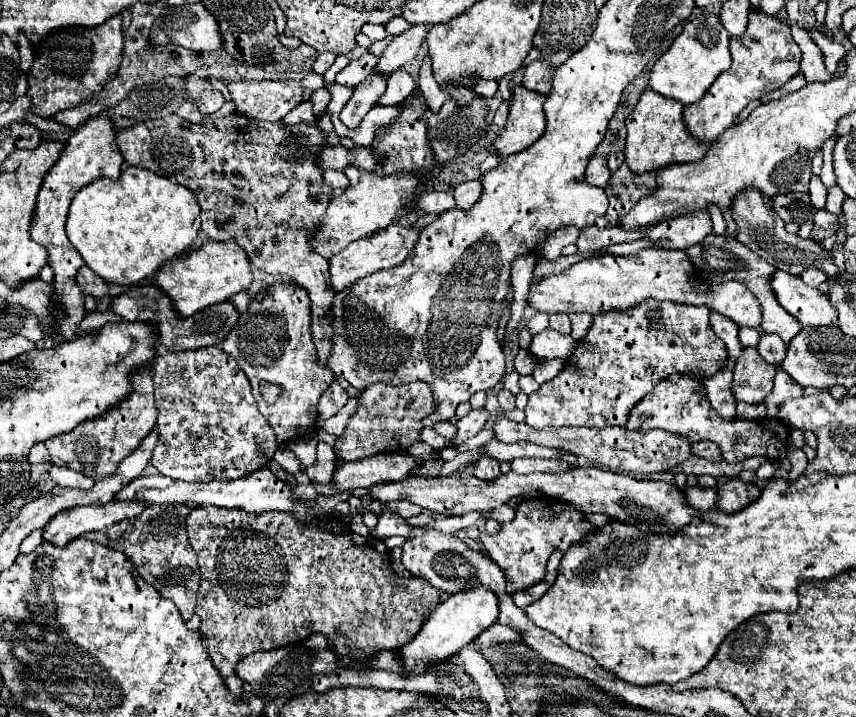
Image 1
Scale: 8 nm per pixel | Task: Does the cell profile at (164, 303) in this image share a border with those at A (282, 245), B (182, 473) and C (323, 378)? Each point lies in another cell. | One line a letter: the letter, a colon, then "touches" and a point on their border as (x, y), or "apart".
A: apart
B: touches (191, 349)
C: touches (229, 331)

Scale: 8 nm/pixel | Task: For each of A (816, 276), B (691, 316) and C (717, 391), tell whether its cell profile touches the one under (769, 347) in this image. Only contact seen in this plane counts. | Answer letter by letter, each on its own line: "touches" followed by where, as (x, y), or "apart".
A: apart
B: apart
C: apart

